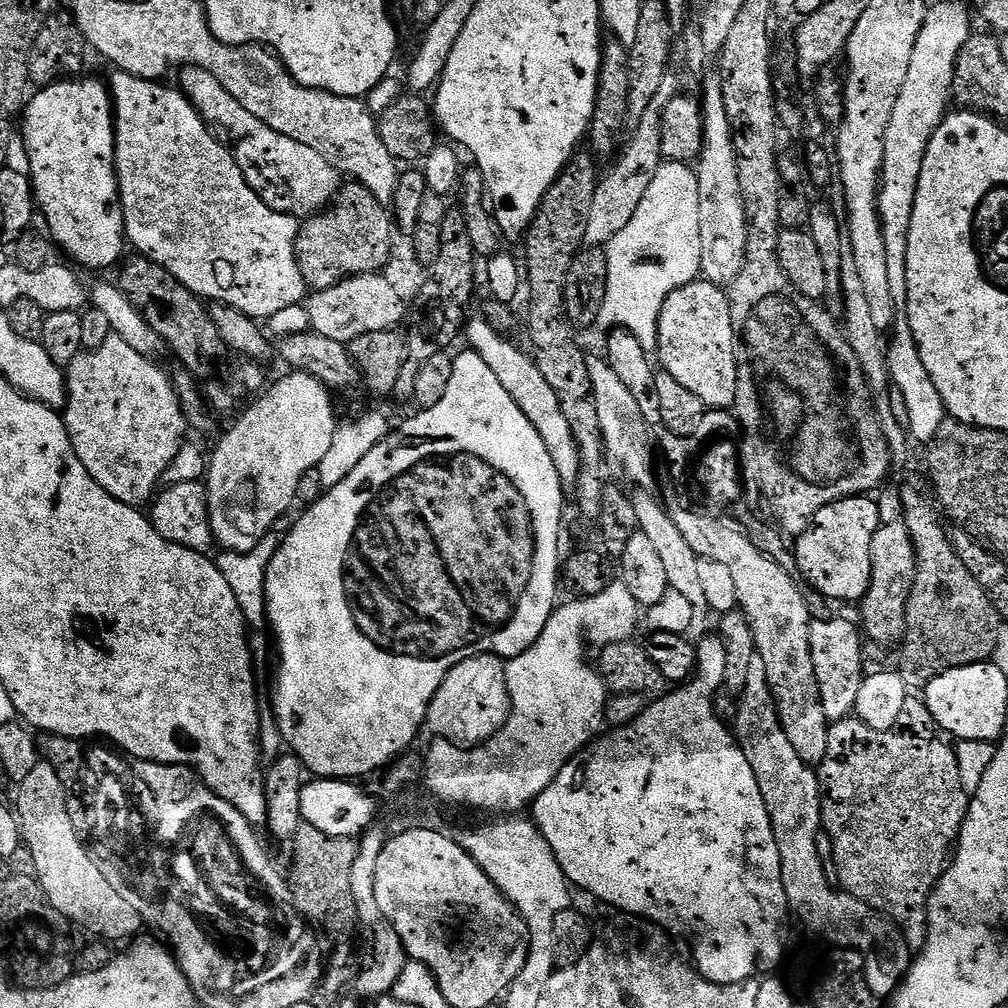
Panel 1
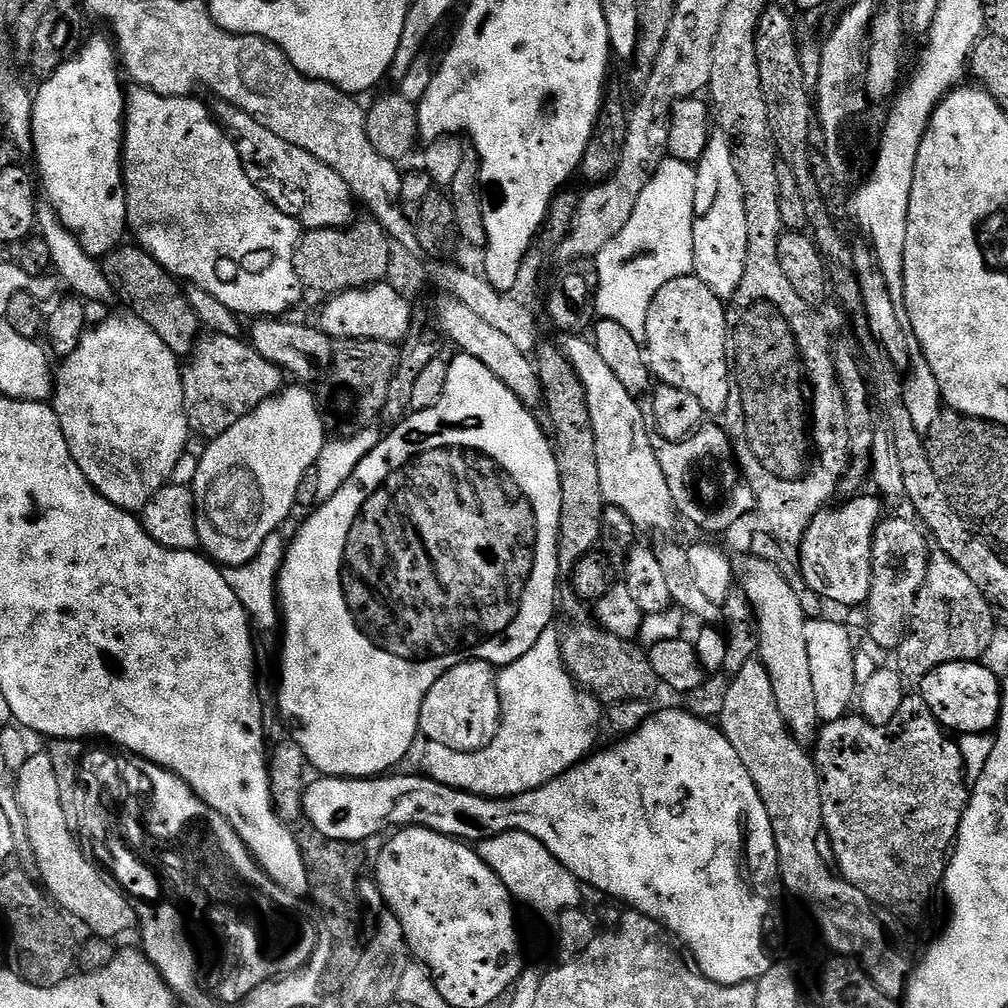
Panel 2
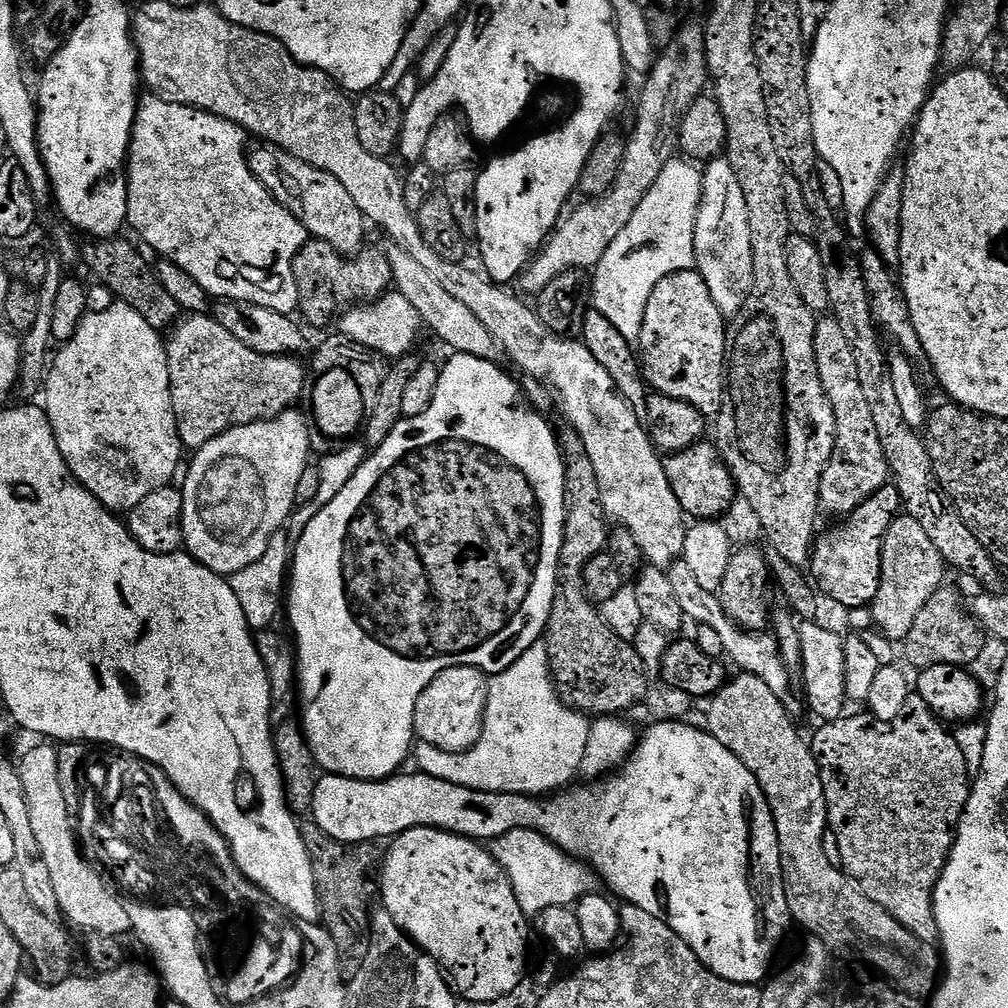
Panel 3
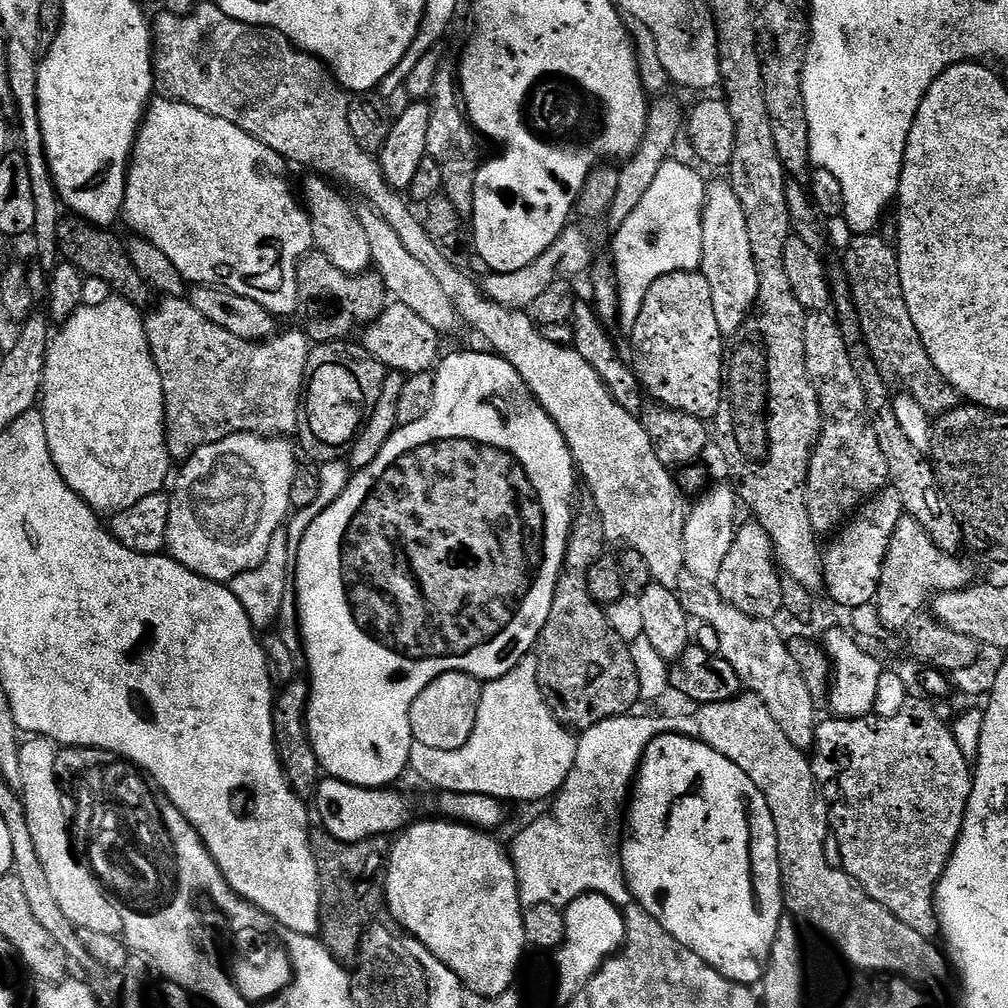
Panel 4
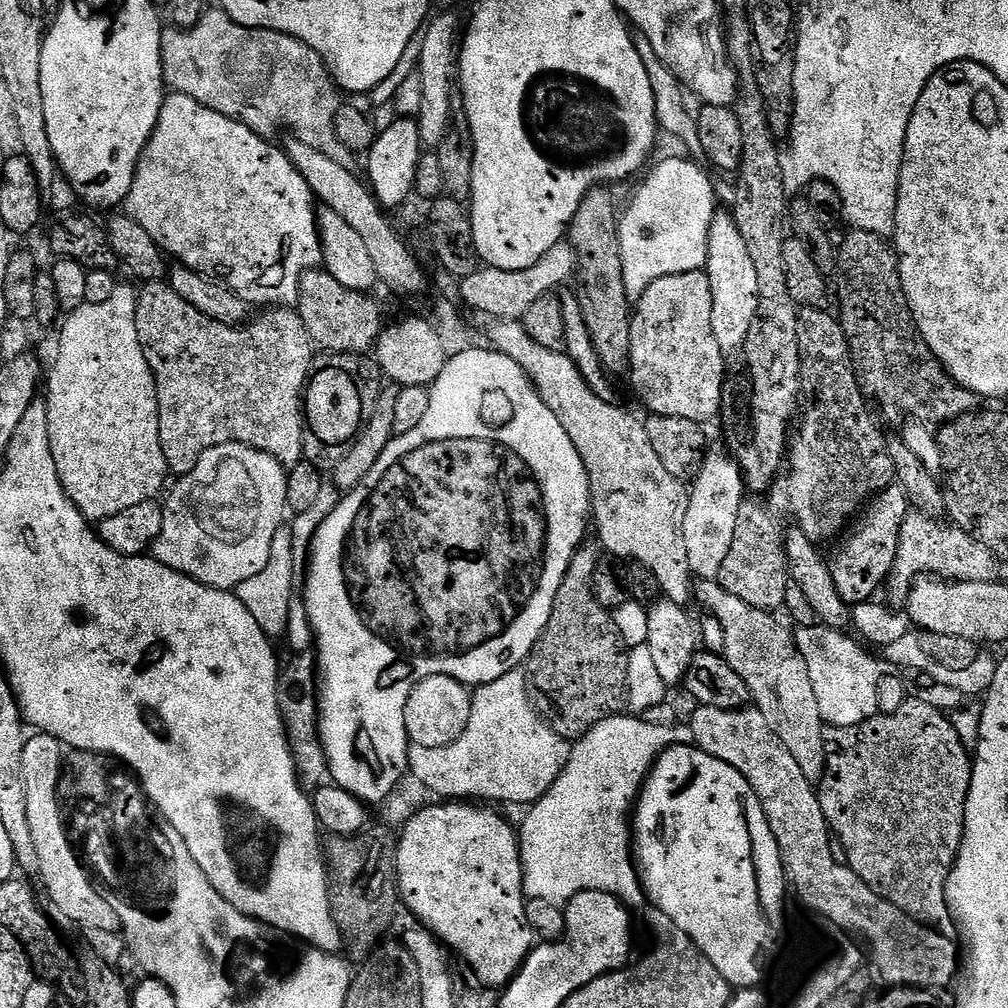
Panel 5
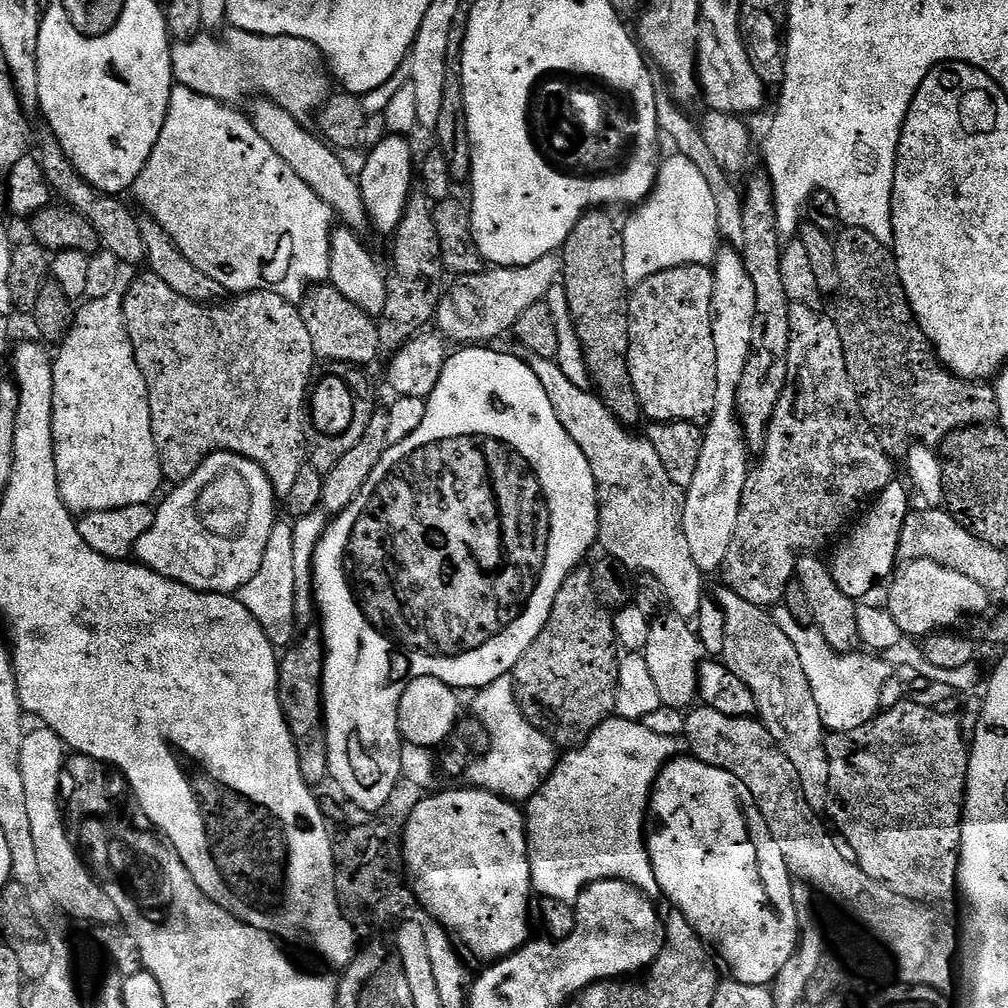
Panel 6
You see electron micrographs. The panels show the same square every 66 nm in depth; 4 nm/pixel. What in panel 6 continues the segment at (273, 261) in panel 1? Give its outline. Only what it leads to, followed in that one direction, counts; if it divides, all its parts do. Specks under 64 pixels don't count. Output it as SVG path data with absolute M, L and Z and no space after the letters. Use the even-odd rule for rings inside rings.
M176 84L170 94L162 134L146 166L142 166L142 174L138 174L134 195L143 211L170 234L174 246L202 274L214 278L225 293L269 292L299 305L309 288L328 280L334 213L270 150L266 138L254 130L251 119L240 110Z

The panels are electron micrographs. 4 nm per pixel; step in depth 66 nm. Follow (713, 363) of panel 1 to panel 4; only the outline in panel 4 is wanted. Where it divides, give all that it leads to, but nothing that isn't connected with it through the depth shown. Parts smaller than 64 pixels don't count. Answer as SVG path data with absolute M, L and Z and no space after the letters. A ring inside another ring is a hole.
M675 272L666 274L646 290L646 302L642 302L642 314L638 322L630 329L632 336L631 367L635 369L641 389L657 404L665 404L679 412L685 412L705 422L716 415L720 400L724 396L726 379L726 338L718 330L714 319L714 298L710 298L710 282L706 282L704 273Z

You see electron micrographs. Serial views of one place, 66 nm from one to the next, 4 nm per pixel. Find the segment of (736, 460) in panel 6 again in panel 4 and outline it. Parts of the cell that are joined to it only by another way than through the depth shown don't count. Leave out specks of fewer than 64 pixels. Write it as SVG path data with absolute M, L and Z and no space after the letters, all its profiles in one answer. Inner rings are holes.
M709 183L704 193L702 262L699 271L704 273L706 282L710 282L710 298L714 298L714 319L718 322L718 330L722 330L725 338L735 337L736 331L748 321L756 307L758 270L754 254L750 250L750 230L746 230L746 210L742 210L742 202L738 202L738 194L734 194L731 183ZM728 484L709 487L699 497L700 504L691 505L684 527L684 570L694 574L694 578L702 578L702 582L707 584L716 583L718 573L722 571L722 562L726 562L726 554L730 554L730 546L736 537L738 496L733 485Z

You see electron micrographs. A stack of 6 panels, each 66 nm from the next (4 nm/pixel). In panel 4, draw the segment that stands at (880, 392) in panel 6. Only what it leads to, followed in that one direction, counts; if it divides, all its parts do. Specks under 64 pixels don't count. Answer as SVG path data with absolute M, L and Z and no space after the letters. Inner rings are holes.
M856 234L848 244L848 253L844 256L843 275L852 290L852 301L858 314L860 329L864 335L864 344L870 350L880 373L889 381L897 380L903 391L909 392L935 418L944 412L959 408L962 397L959 392L938 374L938 366L930 362L918 330L914 330L914 318L910 318L910 306L906 306L906 294L902 294L900 263L896 249L880 237L880 234Z

